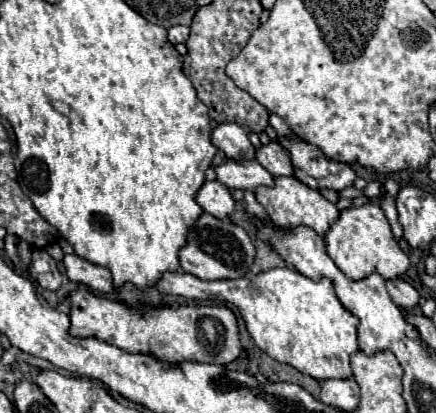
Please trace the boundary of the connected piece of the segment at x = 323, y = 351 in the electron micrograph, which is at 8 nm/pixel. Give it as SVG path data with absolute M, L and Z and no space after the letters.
M274 268L238 280L200 280L192 274L176 272L164 274L156 290L188 300L230 302L240 310L254 344L274 360L286 362L316 380L346 380L352 376L350 356L358 352L358 318L340 304L328 278L310 280L292 268Z

